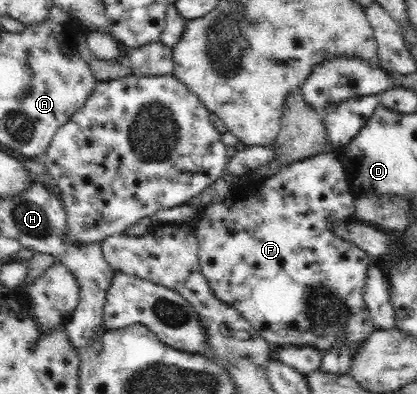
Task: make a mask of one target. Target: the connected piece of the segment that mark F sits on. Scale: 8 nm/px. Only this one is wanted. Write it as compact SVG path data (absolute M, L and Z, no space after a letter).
M332 148L330 152L283 165L274 175L265 179L257 179L237 186L226 196L224 201L210 203L202 209L196 219L195 234L199 243L199 264L201 272L209 283L210 289L216 297L224 303L236 308L244 319L250 322L250 326L262 336L274 349L282 345L309 345L319 349L322 353L328 349L340 349L340 345L351 347L354 354L360 345L375 331L372 319L368 316L368 308L364 304L364 281L370 267L370 257L356 244L344 240L336 235L332 227L334 221L353 220L355 199L350 192L350 183L347 180L347 172L340 161L338 150Z

